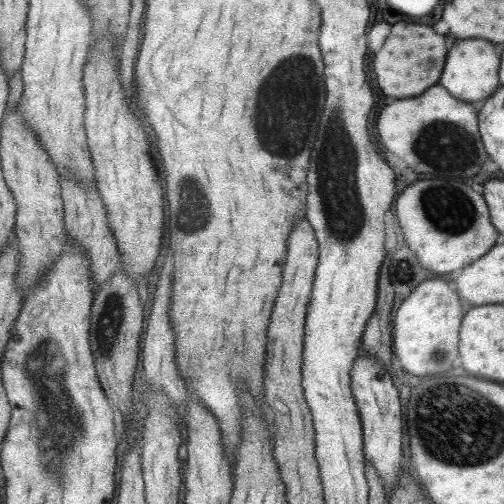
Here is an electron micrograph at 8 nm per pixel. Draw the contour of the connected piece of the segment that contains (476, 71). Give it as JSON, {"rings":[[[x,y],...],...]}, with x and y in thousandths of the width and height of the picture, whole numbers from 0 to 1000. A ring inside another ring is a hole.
{"rings":[[[907,79],[887,103],[871,167],[907,198],[952,208],[992,169],[988,159],[992,109],[986,107],[990,103],[982,99],[982,91],[966,79]]]}

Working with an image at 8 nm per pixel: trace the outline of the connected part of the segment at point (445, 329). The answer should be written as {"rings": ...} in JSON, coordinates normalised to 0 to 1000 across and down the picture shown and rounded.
{"rings":[[[879,556],[835,560],[792,607],[780,631],[776,667],[780,702],[792,722],[812,742],[839,746],[859,738],[883,738],[899,726],[907,710],[907,659],[915,643],[915,603],[907,583]]]}

